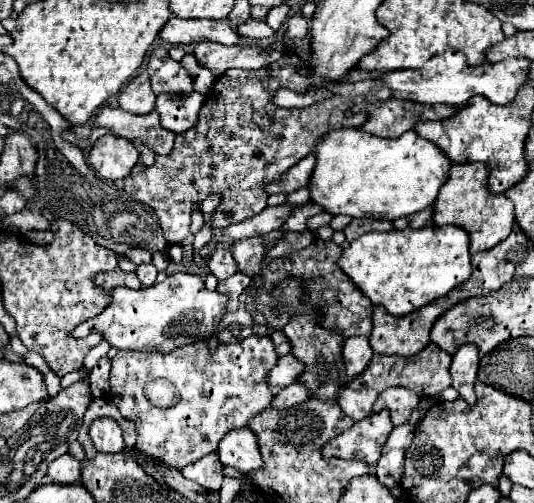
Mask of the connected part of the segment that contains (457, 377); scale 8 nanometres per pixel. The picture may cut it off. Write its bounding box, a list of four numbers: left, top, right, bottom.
[451,344,479,406]

